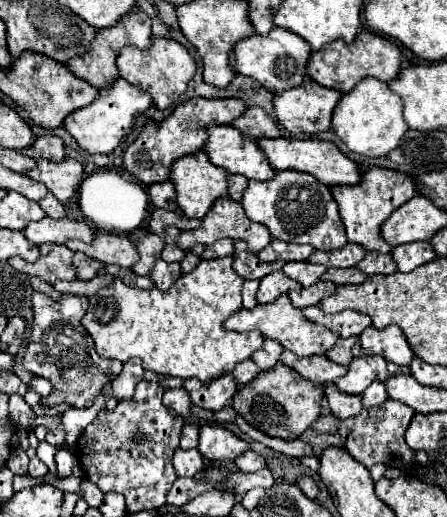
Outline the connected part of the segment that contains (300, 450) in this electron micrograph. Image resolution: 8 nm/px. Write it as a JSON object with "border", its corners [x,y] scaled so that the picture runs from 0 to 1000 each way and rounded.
{"border":[[[541,805],[528,809],[528,820],[532,820],[537,832],[550,836],[559,847],[568,847],[573,855],[595,859],[600,867],[609,867],[609,870],[617,870],[617,874],[631,874],[631,878],[658,882],[658,886],[680,886],[680,882],[689,882],[689,859],[676,855],[676,851],[667,851],[667,847],[662,847],[662,851],[626,851],[626,847],[595,843],[595,839],[586,839],[586,836],[577,836],[573,828],[564,828]]]}

